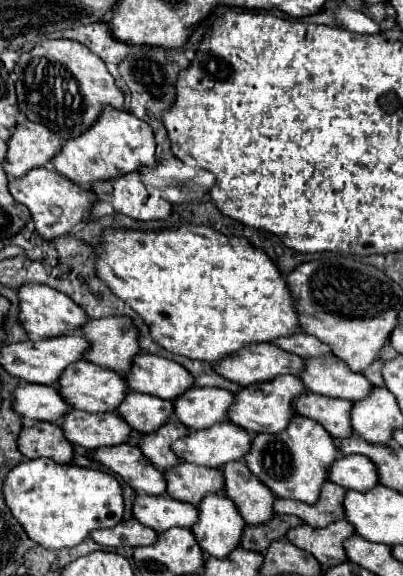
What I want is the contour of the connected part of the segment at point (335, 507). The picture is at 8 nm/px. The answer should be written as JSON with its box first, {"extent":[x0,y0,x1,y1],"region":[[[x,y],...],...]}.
{"extent":[275,484,347,528],"region":[[[325,484],[321,490],[321,498],[317,504],[309,506],[305,502],[299,500],[285,500],[285,498],[277,498],[275,500],[275,512],[277,514],[295,514],[301,520],[305,520],[309,526],[313,528],[321,528],[327,526],[335,520],[345,518],[343,516],[343,496],[347,494],[347,490],[339,484]]]}

